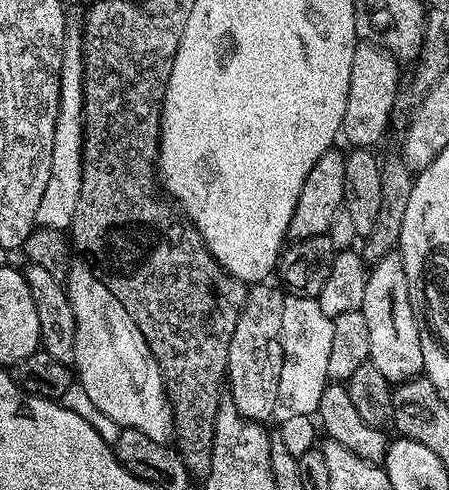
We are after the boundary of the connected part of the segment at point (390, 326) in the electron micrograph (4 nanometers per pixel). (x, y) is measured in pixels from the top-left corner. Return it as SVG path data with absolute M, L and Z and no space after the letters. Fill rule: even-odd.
M394 252L372 263L367 288L363 292L361 311L371 331L369 361L383 372L390 384L416 378L424 371L423 348L419 344L419 328L409 299L409 285L400 253Z

